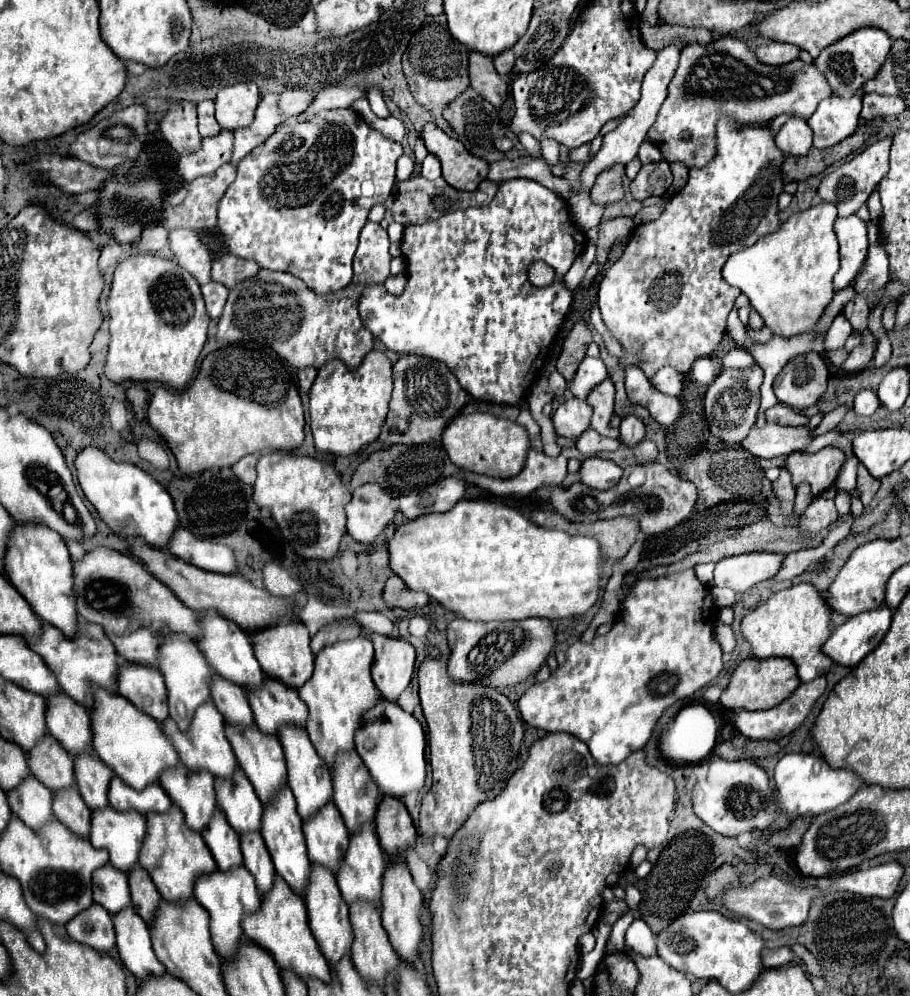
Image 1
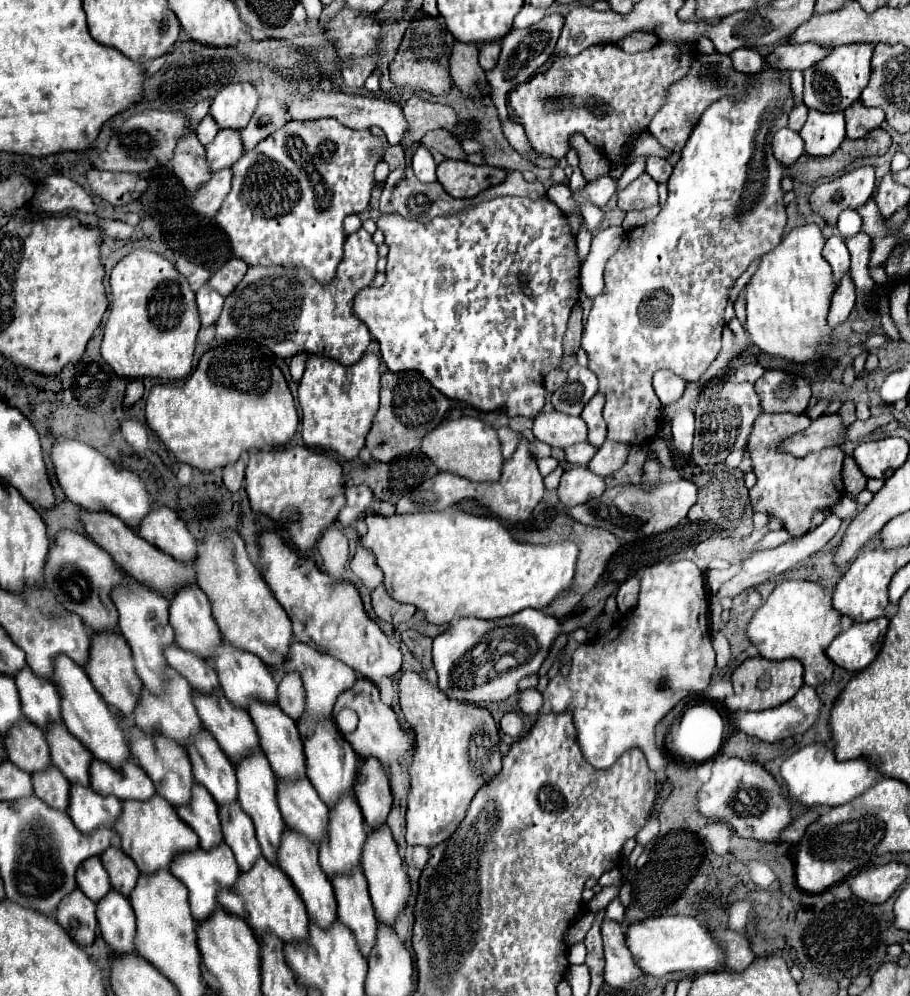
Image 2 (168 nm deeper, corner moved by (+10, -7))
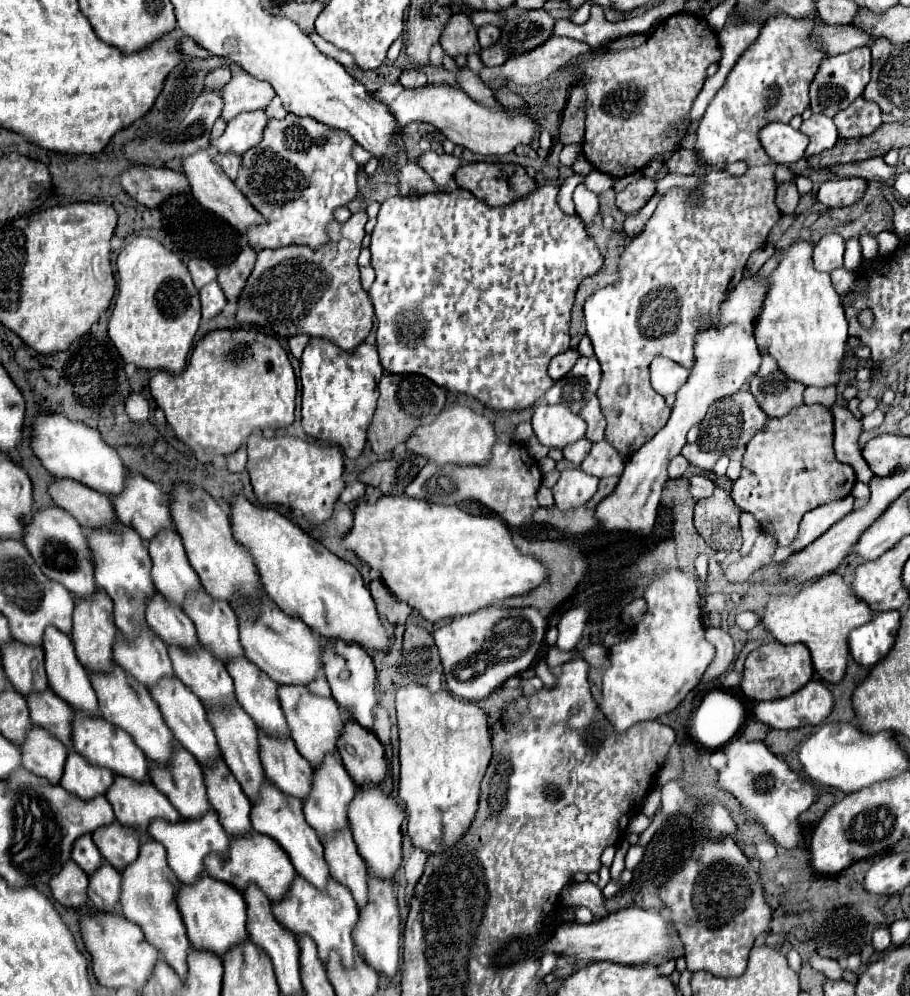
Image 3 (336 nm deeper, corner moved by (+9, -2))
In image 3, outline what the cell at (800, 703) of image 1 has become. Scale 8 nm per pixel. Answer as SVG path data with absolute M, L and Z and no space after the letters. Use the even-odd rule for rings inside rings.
M810 680L804 688L782 700L754 702L752 714L756 720L768 724L770 728L790 730L824 722L824 718L832 712L832 706L832 692L820 680Z

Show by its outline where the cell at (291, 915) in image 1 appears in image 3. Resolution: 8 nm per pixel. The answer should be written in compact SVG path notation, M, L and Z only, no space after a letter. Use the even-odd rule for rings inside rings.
M250 832L250 836L242 836L242 840L234 840L234 836L230 836L230 852L226 856L206 856L206 870L210 876L224 880L238 890L244 890L248 884L256 884L272 902L286 896L296 876L286 852L282 852L274 840L258 832Z

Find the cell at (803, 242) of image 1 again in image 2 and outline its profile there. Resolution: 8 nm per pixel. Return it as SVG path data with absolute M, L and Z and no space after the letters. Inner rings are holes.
M805 223L791 229L789 235L759 261L757 271L743 289L747 305L745 329L763 353L785 357L795 363L815 359L815 349L827 353L833 343L827 325L829 297L831 297L831 267L821 251L825 237L819 225Z

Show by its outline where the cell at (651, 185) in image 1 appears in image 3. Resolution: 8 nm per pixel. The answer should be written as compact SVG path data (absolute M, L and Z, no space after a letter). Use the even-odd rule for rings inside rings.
M642 176L634 180L626 190L616 194L616 206L624 214L638 212L654 196L654 192L656 192L656 184L648 176Z

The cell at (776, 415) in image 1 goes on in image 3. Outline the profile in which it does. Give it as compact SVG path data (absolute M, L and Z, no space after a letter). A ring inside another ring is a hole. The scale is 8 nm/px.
M814 404L794 408L794 412L782 418L770 418L766 426L758 434L754 434L754 438L748 442L746 452L742 456L742 474L732 488L732 500L740 510L754 514L762 530L776 538L778 546L792 544L792 540L798 534L798 524L808 510L834 500L842 500L852 492L852 486L856 482L854 470L848 464L836 460L832 440L834 440L832 412L822 404Z

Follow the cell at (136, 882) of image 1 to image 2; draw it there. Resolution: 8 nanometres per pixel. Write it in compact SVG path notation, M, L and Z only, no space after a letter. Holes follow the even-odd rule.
M109 847L101 855L101 861L111 877L113 889L117 893L121 893L123 897L129 897L133 887L137 885L137 879L139 879L137 865L125 853L121 853L121 849L115 849L115 847Z

